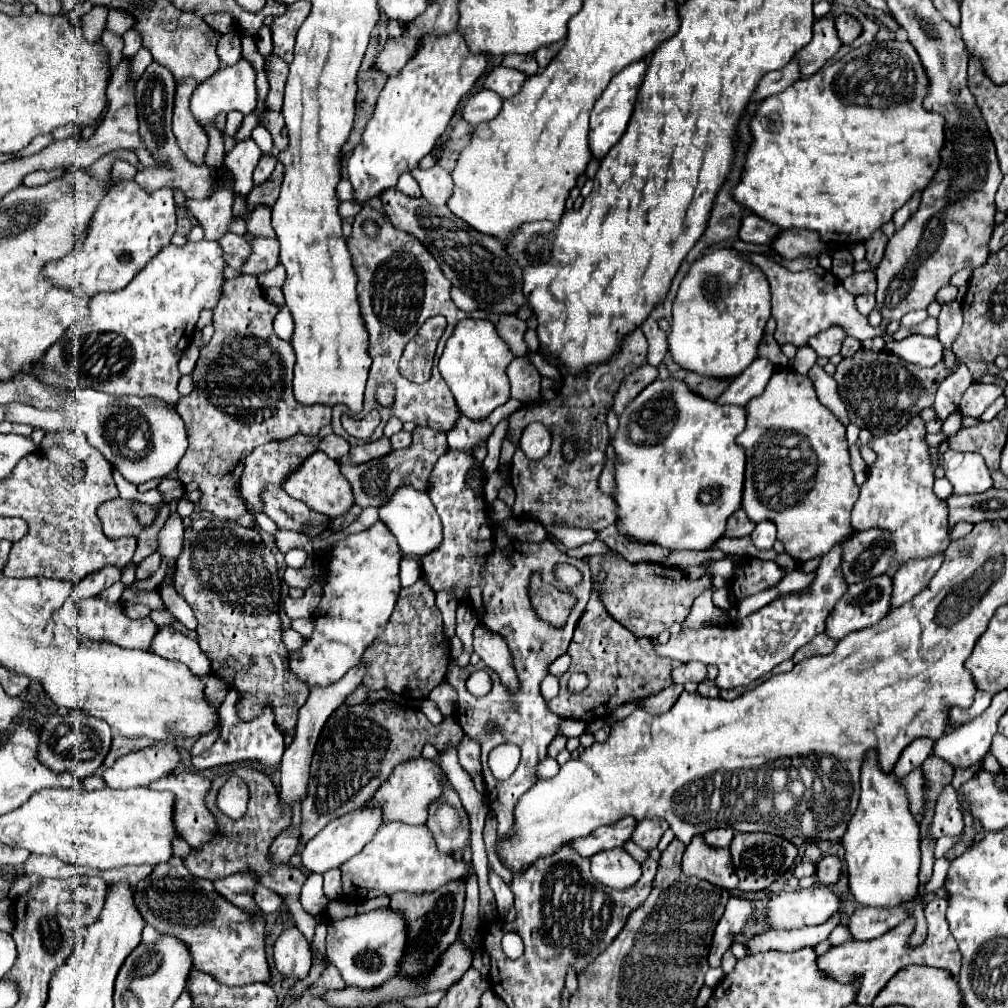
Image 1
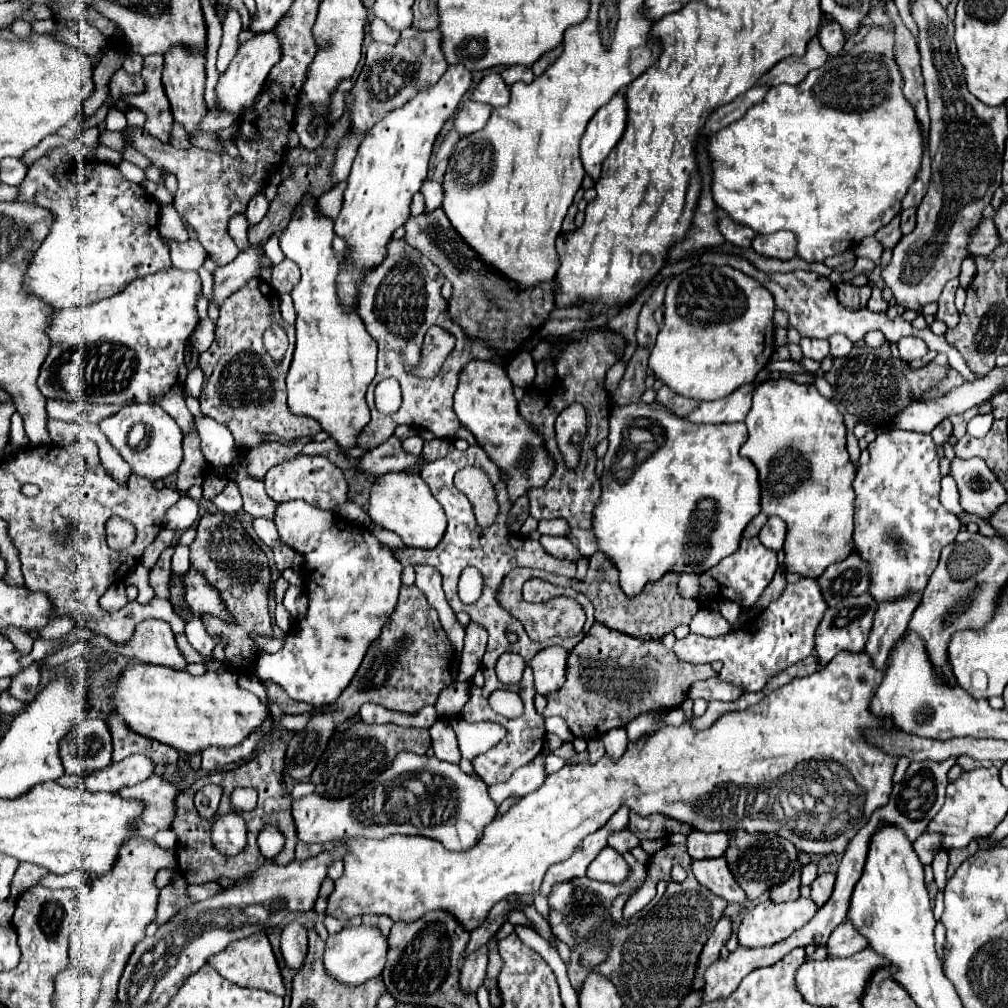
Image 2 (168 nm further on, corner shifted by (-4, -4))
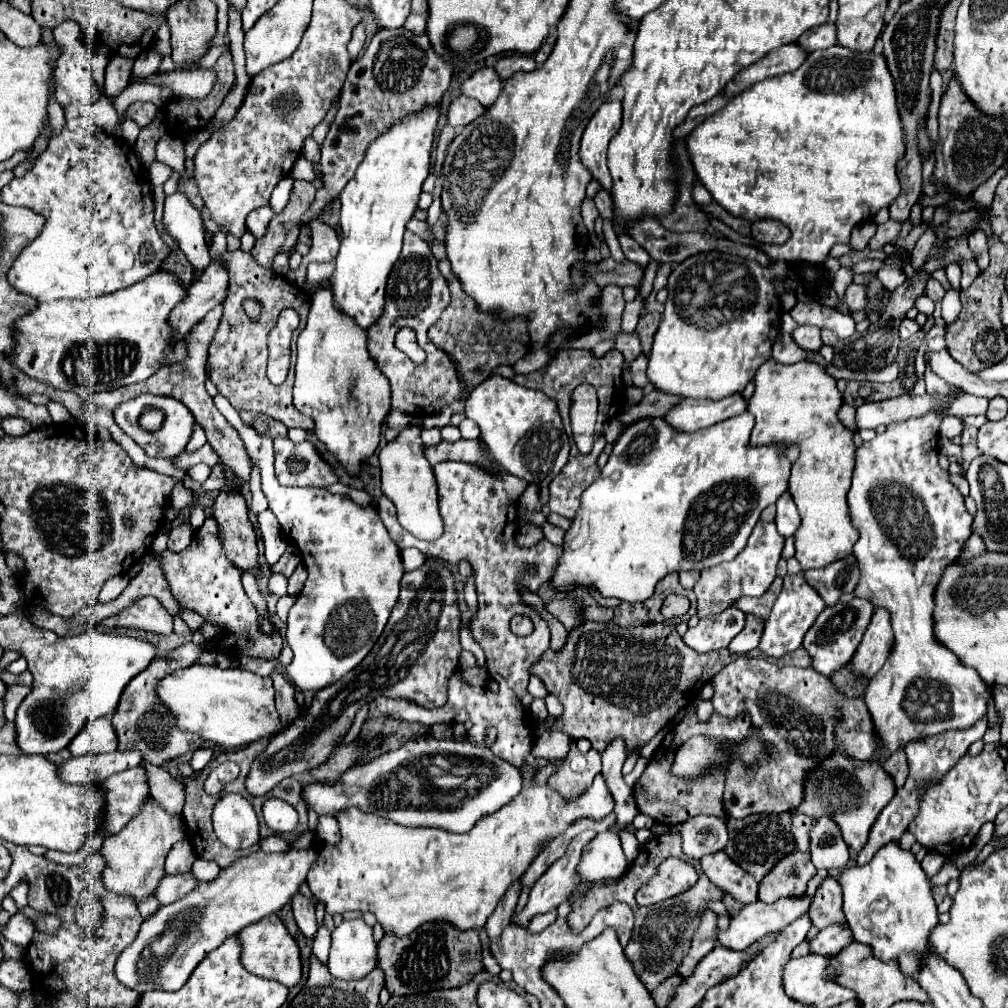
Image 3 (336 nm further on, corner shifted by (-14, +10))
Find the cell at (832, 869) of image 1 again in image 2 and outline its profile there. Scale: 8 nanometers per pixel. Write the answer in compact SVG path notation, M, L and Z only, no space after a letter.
M820 874L812 882L812 894L810 894L810 898L814 900L814 904L818 908L822 908L828 902L828 898L830 898L830 894L834 890L834 878L836 878L834 874Z

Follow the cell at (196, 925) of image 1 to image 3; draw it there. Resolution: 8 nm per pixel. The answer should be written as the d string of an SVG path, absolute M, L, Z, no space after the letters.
M272 914L272 916L266 916L264 920L244 928L240 934L238 934L238 940L242 944L242 954L240 954L240 960L244 964L244 968L256 976L264 976L264 978L270 978L270 980L278 980L282 982L284 986L292 988L300 982L302 978L302 964L300 964L300 950L294 942L294 938L288 934L286 926L282 924L282 920Z

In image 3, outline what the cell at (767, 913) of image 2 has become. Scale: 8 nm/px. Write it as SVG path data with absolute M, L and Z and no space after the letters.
M796 896L796 898L780 898L774 904L766 904L762 900L756 900L748 906L744 906L732 920L730 920L730 928L726 932L718 932L718 942L726 948L732 950L744 950L750 944L754 944L756 940L760 940L760 936L766 936L768 932L778 932L782 928L786 928L788 924L792 924L794 920L798 920L800 916L804 916L810 908L810 898L804 896Z

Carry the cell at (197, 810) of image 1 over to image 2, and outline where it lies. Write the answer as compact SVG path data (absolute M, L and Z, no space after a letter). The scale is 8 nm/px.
M150 776L146 778L146 782L118 790L118 796L122 798L144 802L144 814L140 814L140 820L134 822L134 830L148 840L152 840L158 830L170 828L176 816L174 800L178 794L180 790L176 784L170 784L168 780L158 776Z

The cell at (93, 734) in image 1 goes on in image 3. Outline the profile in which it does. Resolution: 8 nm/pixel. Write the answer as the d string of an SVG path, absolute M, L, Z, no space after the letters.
M108 716L90 720L80 734L72 740L68 750L72 756L84 756L84 754L102 754L102 752L114 752L118 748L118 738L114 732L114 726Z

